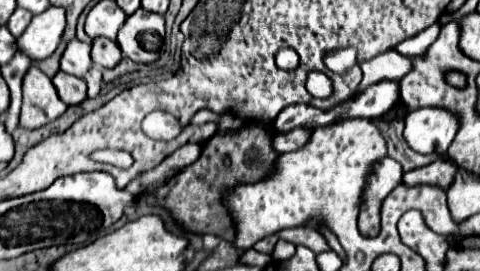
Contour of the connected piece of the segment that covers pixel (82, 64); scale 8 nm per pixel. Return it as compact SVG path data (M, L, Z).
M71 40L61 56L59 68L67 74L83 78L85 72L91 68L91 46L81 40Z

